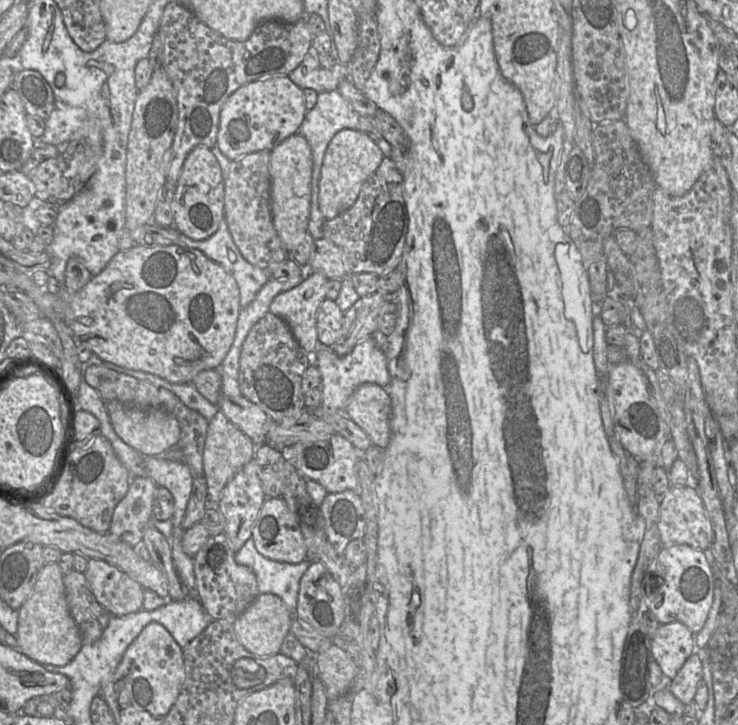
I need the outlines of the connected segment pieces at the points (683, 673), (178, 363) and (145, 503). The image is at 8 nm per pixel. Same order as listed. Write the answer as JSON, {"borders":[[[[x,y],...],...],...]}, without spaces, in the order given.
{"borders":[[[[692,653],[677,674],[670,680],[669,690],[683,704],[694,700],[697,687],[703,678],[703,664],[699,653]]],[[[136,245],[118,251],[107,266],[67,299],[66,323],[79,343],[101,360],[156,375],[170,383],[191,383],[201,371],[216,369],[235,338],[240,291],[234,277],[198,249],[173,245]]],[[[148,476],[132,477],[124,498],[116,505],[110,533],[131,547],[141,540],[150,524],[156,484]]]]}

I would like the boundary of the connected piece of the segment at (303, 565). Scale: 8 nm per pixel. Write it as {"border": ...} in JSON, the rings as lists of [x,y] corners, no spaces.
{"border":[[[252,538],[235,553],[235,560],[252,569],[260,594],[272,593],[279,596],[294,616],[300,580],[313,561],[303,560],[292,564],[266,558],[258,552]]]}

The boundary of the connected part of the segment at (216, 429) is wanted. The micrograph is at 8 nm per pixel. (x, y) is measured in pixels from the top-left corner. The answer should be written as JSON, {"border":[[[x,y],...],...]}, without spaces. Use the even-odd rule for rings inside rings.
{"border":[[[219,410],[209,421],[203,450],[204,477],[209,507],[217,507],[223,490],[234,476],[255,457],[256,445]]]}

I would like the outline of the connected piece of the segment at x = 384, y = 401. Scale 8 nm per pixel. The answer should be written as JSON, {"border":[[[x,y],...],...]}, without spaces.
{"border":[[[374,383],[359,386],[345,407],[345,414],[361,427],[368,434],[372,443],[380,449],[387,449],[392,439],[392,412],[392,399],[386,388]]]}

